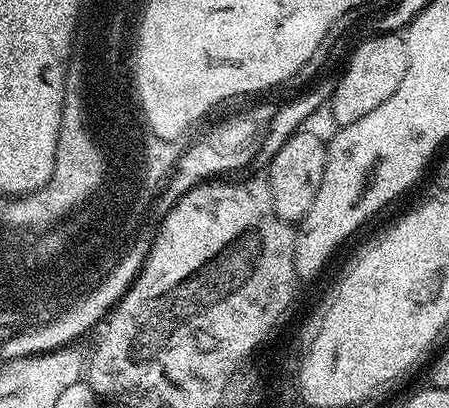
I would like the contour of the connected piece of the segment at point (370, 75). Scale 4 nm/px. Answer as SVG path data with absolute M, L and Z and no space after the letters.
M379 33L364 39L352 51L348 64L344 67L344 76L335 80L330 100L332 119L337 128L354 125L361 117L366 117L373 109L378 109L386 97L394 94L394 89L402 85L402 77L406 77L408 58L404 36L400 33Z

